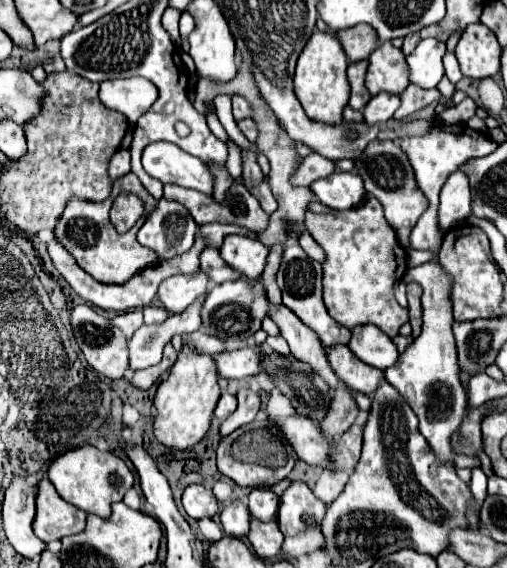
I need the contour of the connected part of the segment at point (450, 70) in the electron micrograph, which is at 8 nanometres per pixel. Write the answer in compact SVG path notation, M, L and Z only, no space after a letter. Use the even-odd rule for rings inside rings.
M446 52L444 56L444 68L446 68L446 76L450 78L450 82L458 82L462 78L462 72L460 72L460 66L458 66L458 60L456 60L456 54L454 52Z

